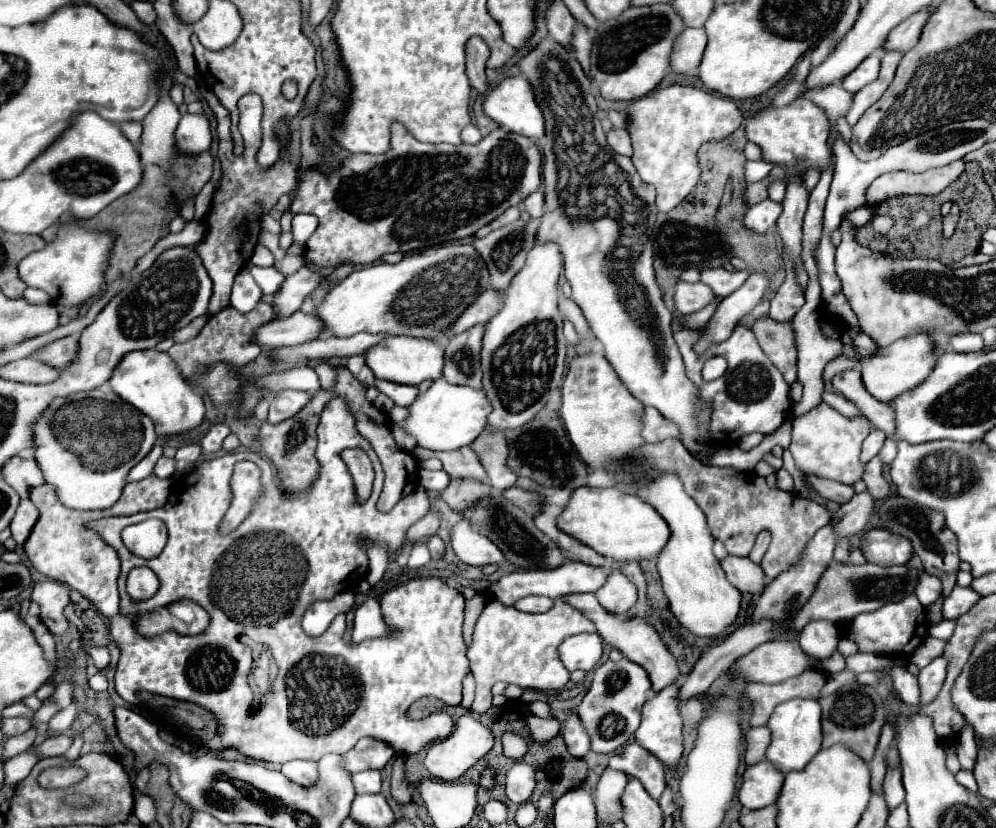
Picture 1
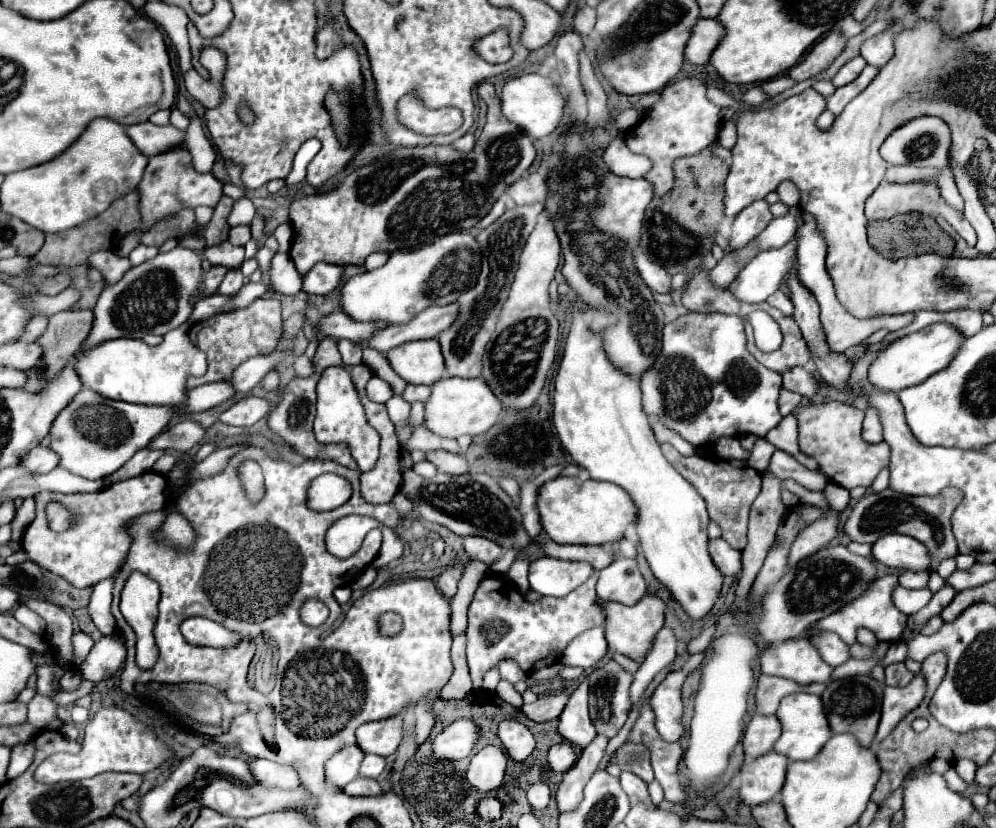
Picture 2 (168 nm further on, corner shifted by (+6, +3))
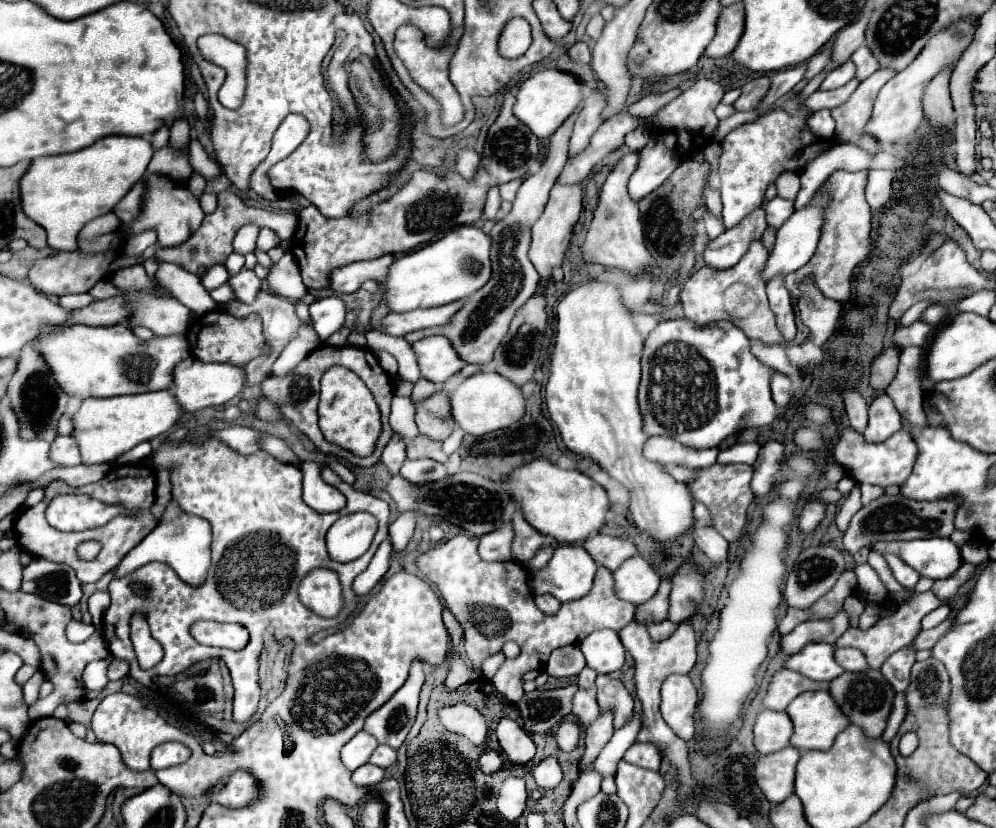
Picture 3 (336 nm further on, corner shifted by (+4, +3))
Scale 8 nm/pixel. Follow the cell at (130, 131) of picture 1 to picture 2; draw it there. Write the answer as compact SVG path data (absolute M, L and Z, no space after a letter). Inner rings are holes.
M147 122L141 124L133 124L127 126L127 136L133 140L133 144L145 154L145 156L153 156L153 154L161 154L173 146L183 144L185 136L183 132L179 132L173 126L157 126Z

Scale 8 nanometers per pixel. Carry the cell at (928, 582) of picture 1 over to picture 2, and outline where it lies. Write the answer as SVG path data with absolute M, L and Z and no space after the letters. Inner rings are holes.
M901 574L901 576L899 576L899 584L901 584L903 588L915 588L915 590L927 588L927 584L929 584L929 574Z

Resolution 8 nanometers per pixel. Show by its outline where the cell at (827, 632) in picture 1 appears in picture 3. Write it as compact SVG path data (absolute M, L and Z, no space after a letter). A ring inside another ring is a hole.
M837 648L835 658L847 672L865 672L869 668L865 656L855 648Z

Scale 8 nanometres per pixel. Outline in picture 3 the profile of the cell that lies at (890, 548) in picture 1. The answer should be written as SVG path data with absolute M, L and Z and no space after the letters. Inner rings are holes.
M925 538L925 540L897 540L877 542L873 550L879 554L893 552L927 578L949 578L963 564L961 552L951 538Z

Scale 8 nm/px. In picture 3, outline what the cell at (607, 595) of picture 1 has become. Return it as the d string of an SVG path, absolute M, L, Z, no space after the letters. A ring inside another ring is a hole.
M639 554L625 560L619 570L613 572L613 578L617 596L635 606L647 602L659 588L657 570Z

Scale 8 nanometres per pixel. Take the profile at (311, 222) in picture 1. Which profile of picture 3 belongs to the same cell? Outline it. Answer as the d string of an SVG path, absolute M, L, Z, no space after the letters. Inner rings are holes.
M261 228L259 238L257 238L257 250L267 252L267 250L275 248L275 246L277 246L277 238L279 238L279 236L277 236L273 230L269 230L269 228Z

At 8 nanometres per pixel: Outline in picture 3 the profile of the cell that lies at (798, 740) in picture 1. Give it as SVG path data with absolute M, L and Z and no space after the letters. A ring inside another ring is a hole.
M817 690L817 692L805 692L799 694L787 708L789 718L793 720L795 732L791 736L791 744L797 746L801 752L807 750L829 750L841 730L849 726L849 720L845 714L841 714L837 702L833 702L833 696L829 690Z

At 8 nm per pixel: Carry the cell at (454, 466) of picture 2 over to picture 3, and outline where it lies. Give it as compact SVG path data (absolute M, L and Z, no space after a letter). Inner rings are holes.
M417 434L407 442L407 458L431 458L437 462L447 462L445 452L441 450L441 442L433 442L431 438L425 438L423 434Z

